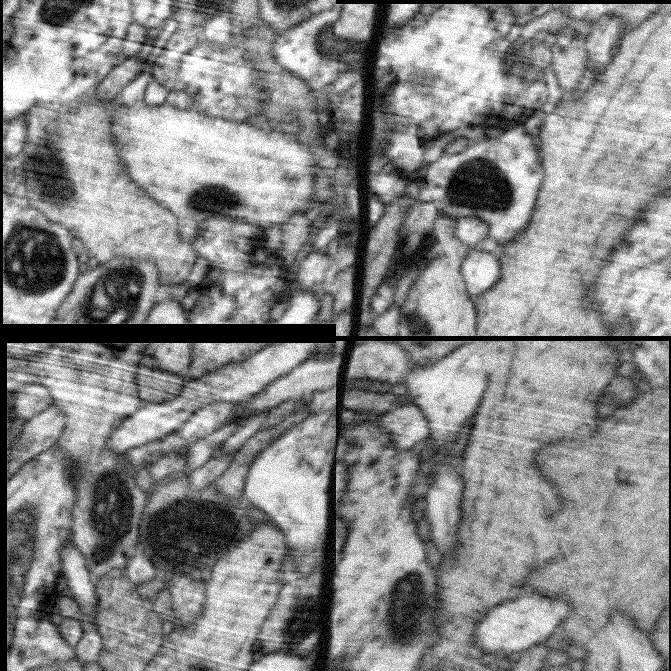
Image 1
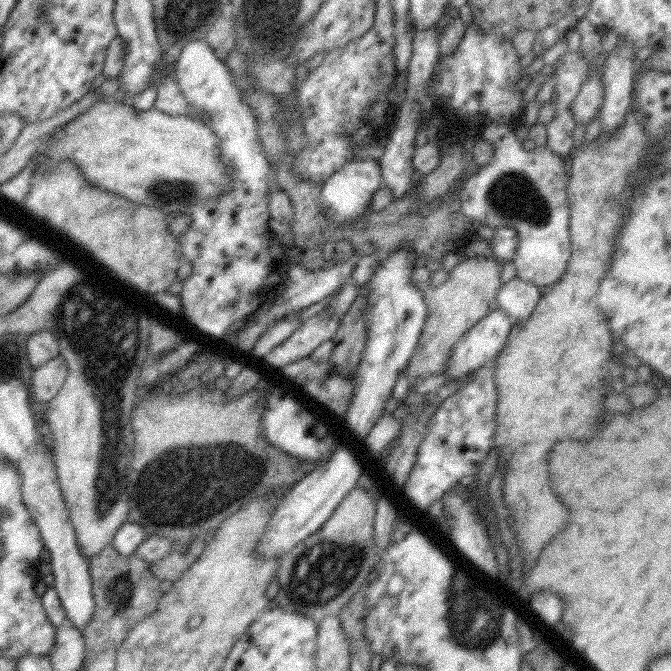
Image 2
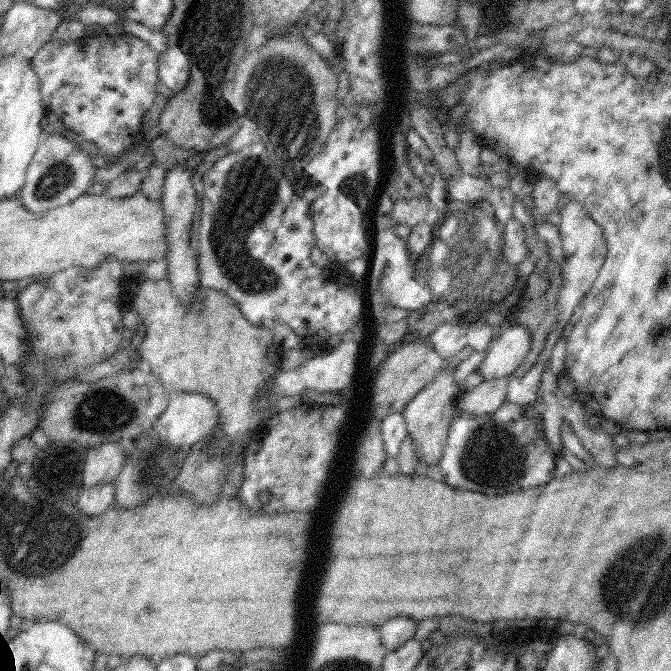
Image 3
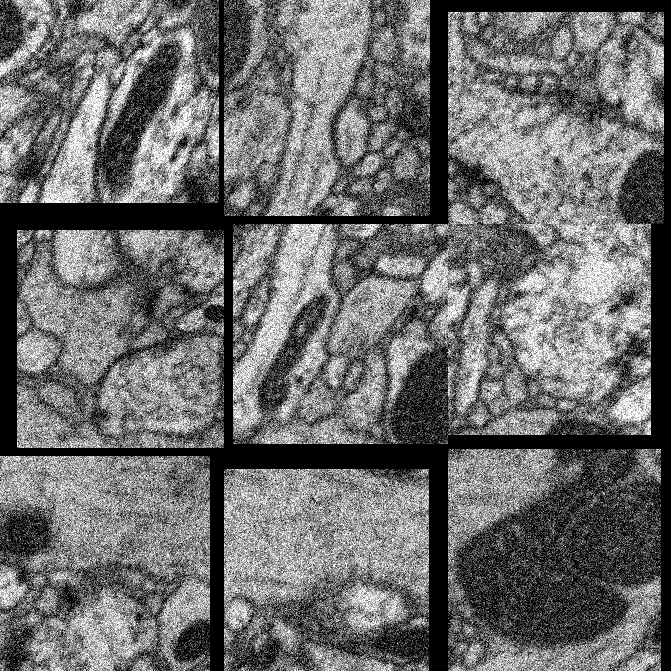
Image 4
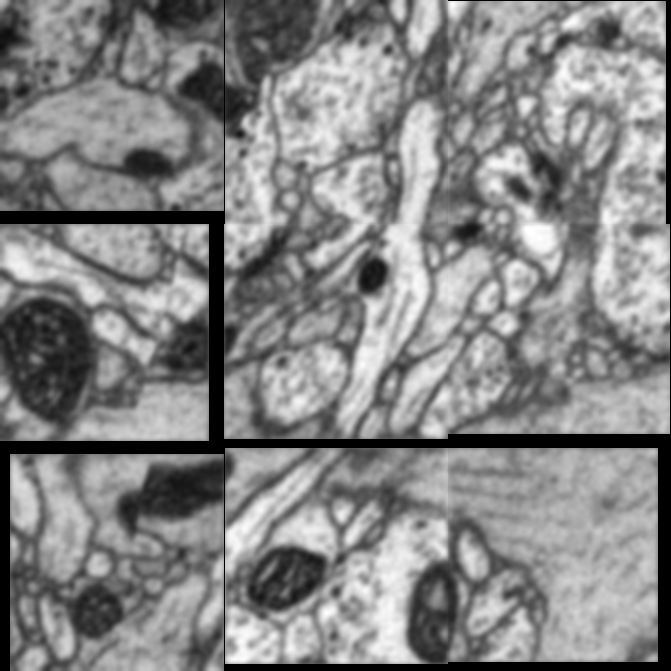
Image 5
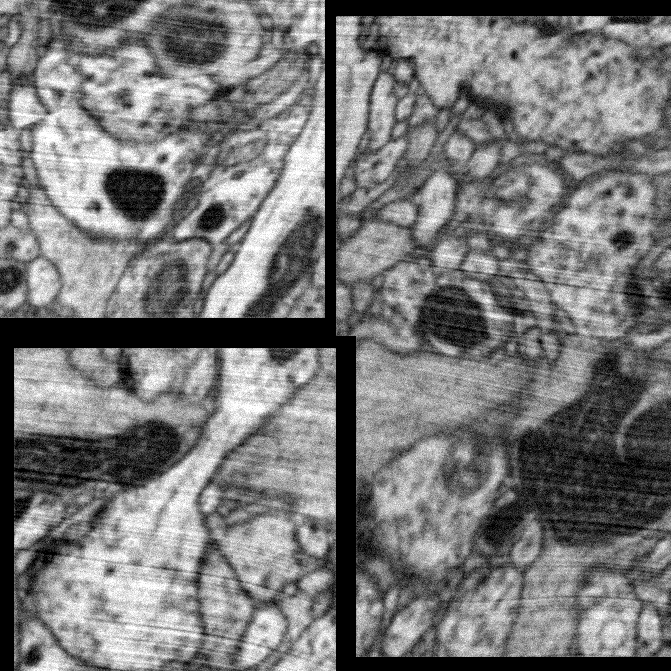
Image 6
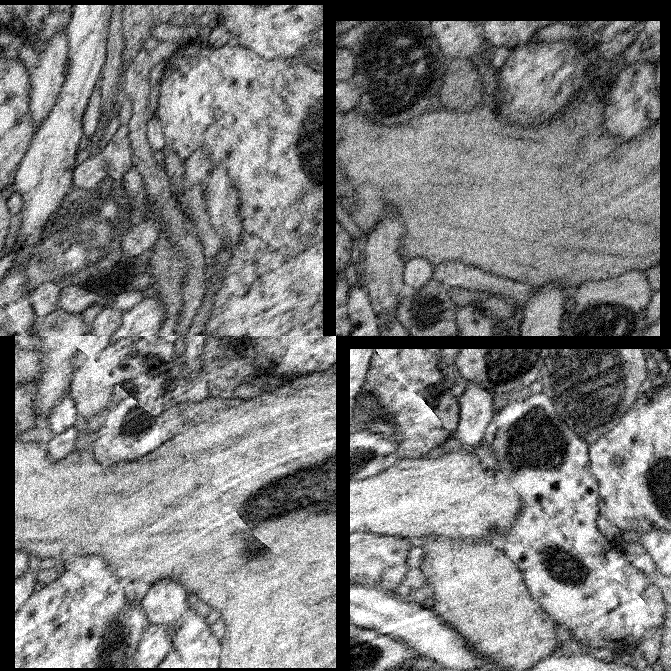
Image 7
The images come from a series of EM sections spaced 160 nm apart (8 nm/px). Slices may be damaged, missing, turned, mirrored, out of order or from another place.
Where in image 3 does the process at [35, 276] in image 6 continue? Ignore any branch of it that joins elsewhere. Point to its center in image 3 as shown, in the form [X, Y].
[188, 420]

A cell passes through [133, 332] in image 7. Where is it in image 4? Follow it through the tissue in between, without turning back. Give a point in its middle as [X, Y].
[450, 308]

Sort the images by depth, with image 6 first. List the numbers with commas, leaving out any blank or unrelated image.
6, 4, 3, 7, 5, 2, 1

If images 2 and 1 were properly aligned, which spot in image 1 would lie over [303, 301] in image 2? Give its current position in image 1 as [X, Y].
[312, 315]

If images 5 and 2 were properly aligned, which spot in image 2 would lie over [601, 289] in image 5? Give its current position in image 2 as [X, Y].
[606, 310]

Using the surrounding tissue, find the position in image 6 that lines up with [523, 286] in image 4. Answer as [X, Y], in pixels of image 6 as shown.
[539, 231]

